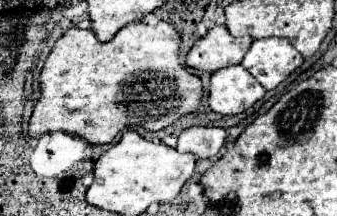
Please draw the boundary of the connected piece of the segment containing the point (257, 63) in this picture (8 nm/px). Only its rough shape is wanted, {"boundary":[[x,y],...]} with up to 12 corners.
{"boundary":[[279,37],[257,39],[243,67],[275,89],[301,53]]}

